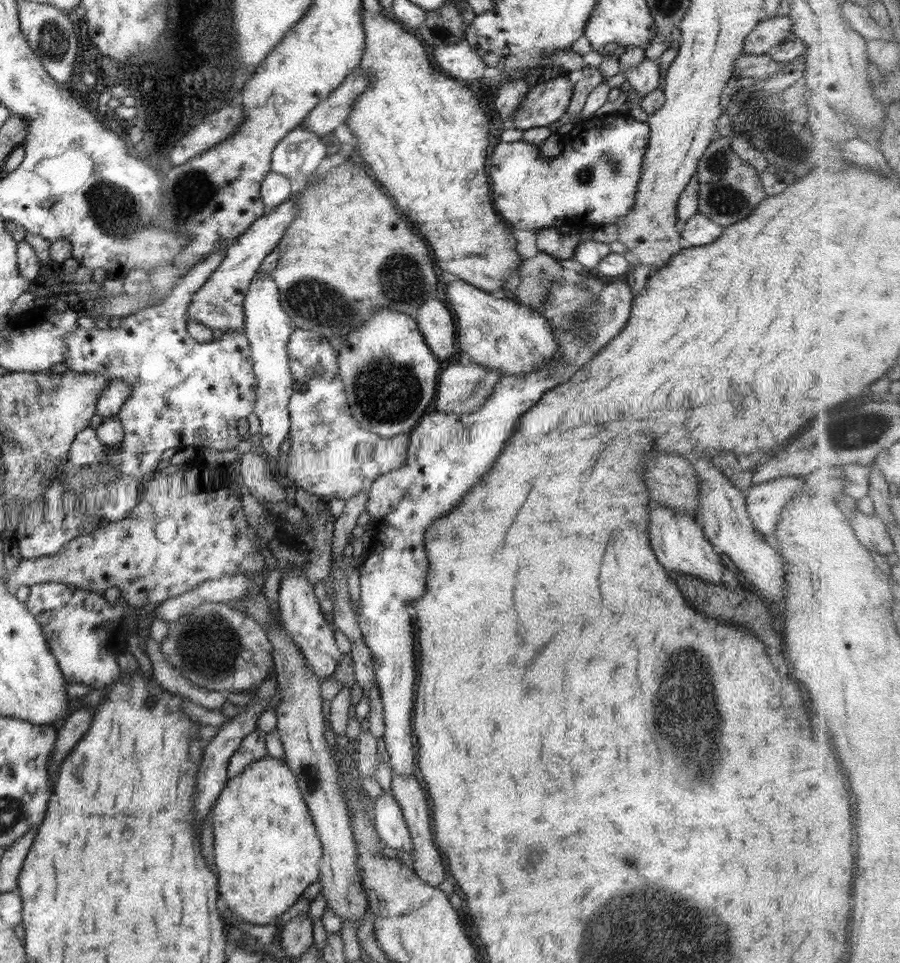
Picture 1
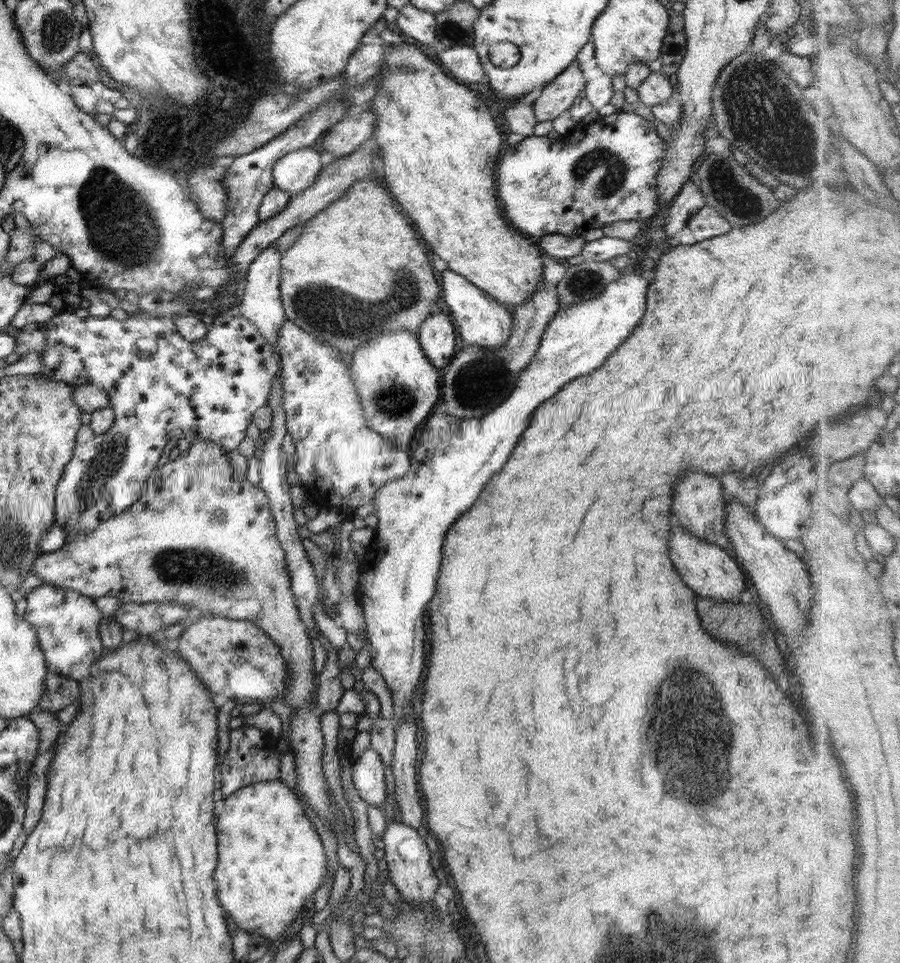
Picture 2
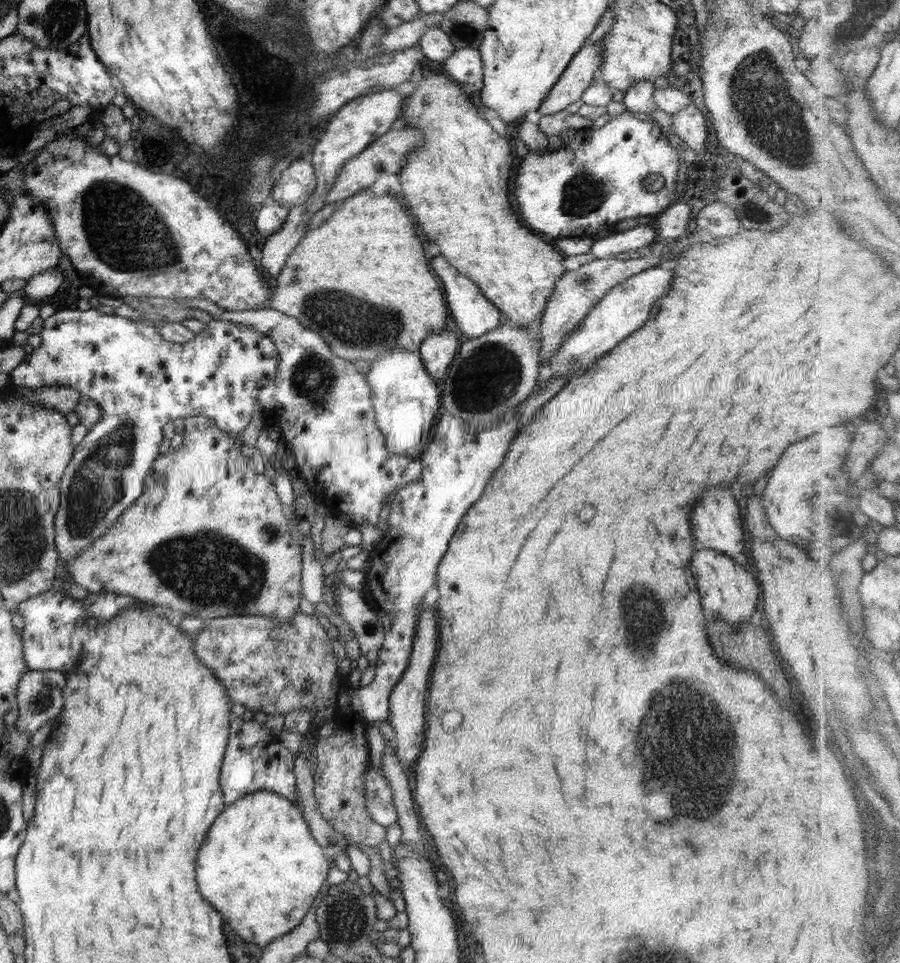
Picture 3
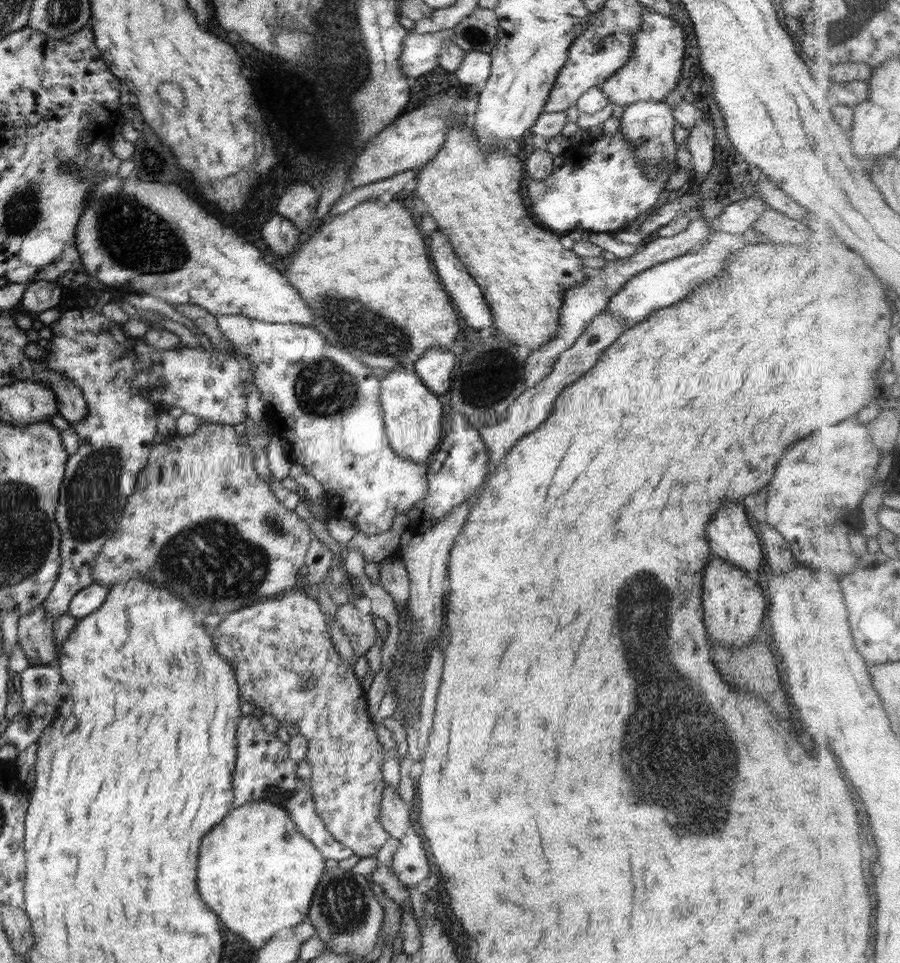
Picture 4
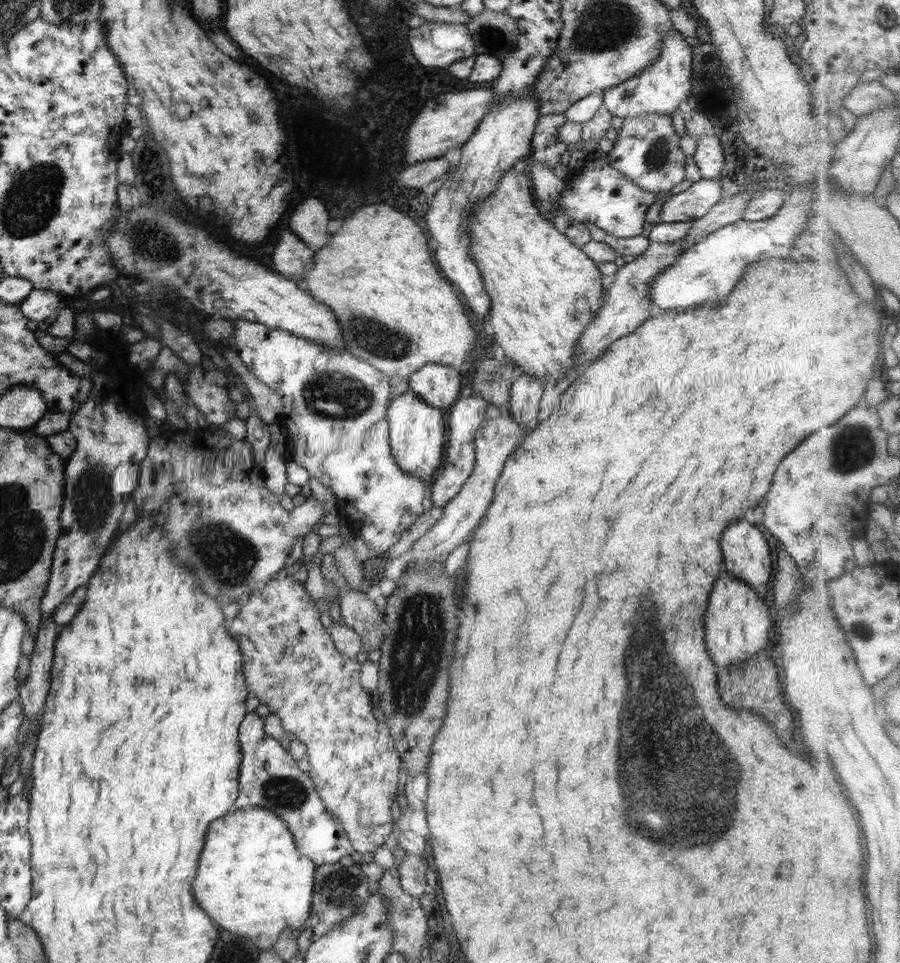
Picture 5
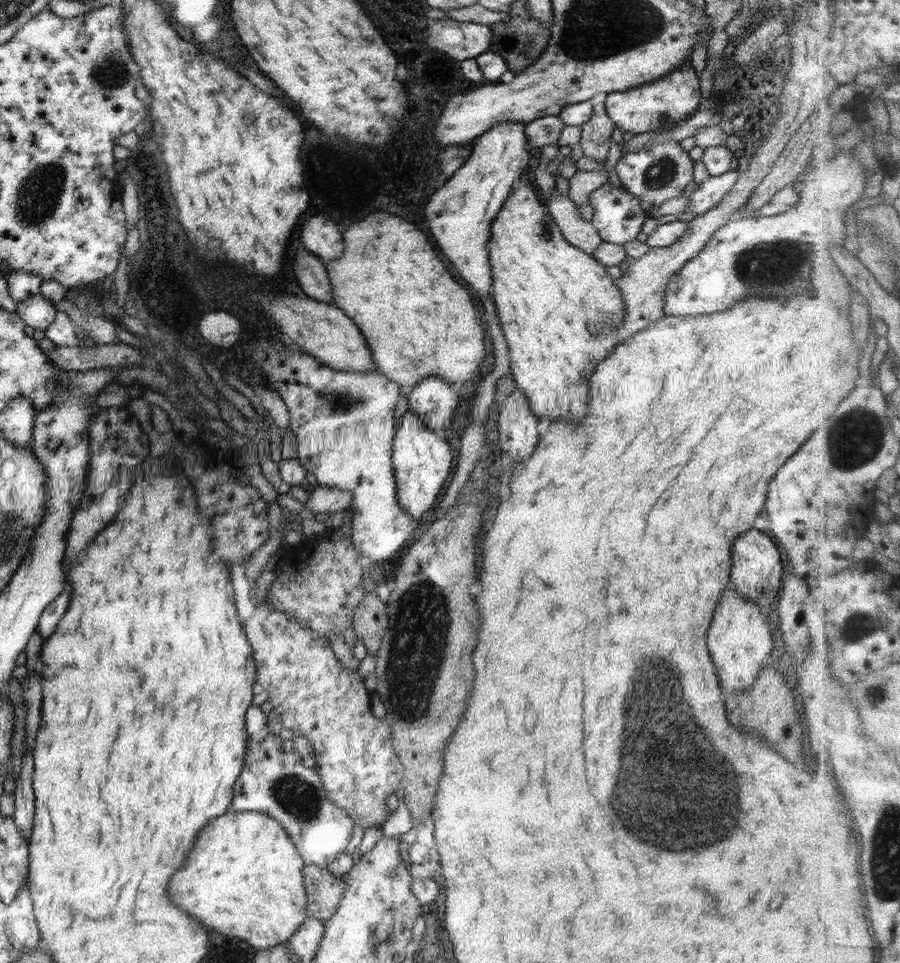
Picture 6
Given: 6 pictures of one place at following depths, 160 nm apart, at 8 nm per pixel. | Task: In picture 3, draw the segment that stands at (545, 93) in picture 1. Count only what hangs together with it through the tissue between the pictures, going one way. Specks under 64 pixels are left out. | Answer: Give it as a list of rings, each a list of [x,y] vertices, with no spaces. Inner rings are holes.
[[[603,42],[582,45],[576,56],[560,76],[552,91],[546,95],[538,112],[542,116],[556,114],[568,109],[568,106],[580,100],[583,93],[596,80],[596,73],[603,61]]]

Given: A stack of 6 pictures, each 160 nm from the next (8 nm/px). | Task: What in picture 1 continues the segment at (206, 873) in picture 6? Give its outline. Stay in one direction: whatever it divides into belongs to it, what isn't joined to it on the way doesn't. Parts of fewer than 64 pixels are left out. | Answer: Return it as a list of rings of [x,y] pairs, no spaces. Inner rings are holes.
[[[265,756],[249,764],[238,776],[228,779],[215,800],[211,815],[214,866],[219,880],[217,891],[219,898],[222,898],[233,914],[244,923],[274,924],[306,894],[307,889],[317,885],[323,846],[302,795],[294,773],[285,759],[282,761]]]

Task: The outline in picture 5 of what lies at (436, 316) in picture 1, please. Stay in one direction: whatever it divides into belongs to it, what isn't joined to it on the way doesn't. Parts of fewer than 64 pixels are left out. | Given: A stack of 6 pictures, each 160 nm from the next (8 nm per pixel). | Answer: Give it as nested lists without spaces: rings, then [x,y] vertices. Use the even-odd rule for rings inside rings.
[[[428,364],[409,376],[410,391],[430,406],[448,410],[460,398],[460,376],[456,370]]]

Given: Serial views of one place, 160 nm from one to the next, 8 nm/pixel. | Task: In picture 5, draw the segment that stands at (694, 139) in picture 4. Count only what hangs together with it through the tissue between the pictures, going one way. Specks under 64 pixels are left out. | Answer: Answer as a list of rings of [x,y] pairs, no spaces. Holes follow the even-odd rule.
[[[718,132],[707,134],[697,142],[694,160],[700,168],[702,179],[713,179],[719,176],[725,165],[724,150]]]

